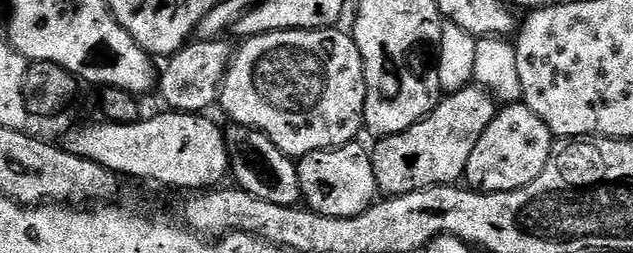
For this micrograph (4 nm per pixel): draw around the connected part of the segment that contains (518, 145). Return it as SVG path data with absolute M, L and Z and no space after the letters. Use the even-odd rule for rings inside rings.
M506 103L499 108L498 114L488 123L488 131L480 135L476 148L468 159L465 184L475 193L511 193L536 179L544 171L556 148L556 138L549 127L525 103Z

